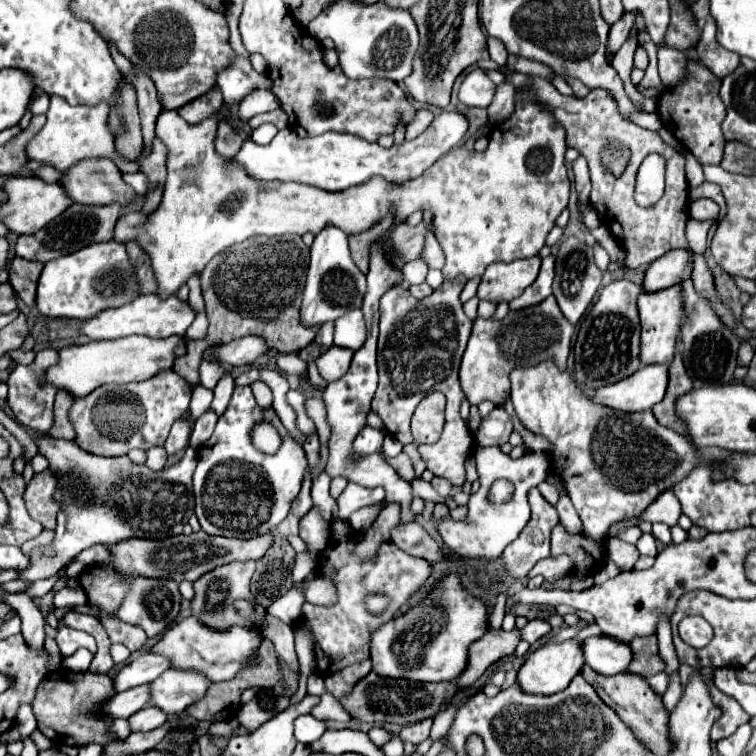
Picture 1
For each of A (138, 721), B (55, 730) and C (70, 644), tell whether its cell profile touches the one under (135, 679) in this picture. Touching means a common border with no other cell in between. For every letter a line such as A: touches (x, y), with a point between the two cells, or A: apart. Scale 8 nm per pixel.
A: apart
B: touches (114, 686)
C: apart

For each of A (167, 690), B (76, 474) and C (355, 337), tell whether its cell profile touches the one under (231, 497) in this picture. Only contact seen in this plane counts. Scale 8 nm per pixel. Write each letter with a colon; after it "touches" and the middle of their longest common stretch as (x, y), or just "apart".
A: apart
B: touches (192, 480)
C: apart

